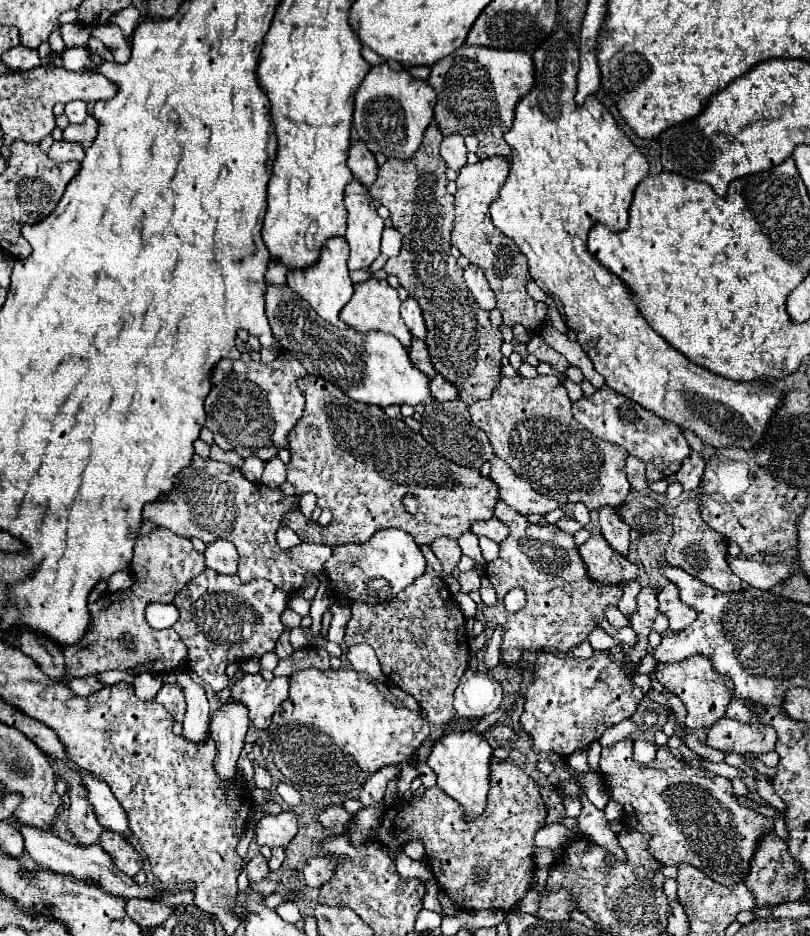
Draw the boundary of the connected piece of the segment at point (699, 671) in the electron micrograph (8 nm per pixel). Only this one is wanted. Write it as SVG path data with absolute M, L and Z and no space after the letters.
M693 655L681 663L667 663L667 665L657 665L657 679L661 681L663 687L673 691L687 707L687 719L685 725L689 729L709 729L713 723L717 723L725 711L727 705L731 703L733 695L733 685L727 683L725 673L717 673L713 669L713 663L707 657Z

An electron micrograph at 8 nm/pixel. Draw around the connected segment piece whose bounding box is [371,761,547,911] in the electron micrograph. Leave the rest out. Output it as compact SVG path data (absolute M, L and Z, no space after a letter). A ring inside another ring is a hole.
M497 761L497 763L491 763L491 789L487 795L485 811L477 819L467 821L461 809L463 807L455 799L451 799L445 791L441 791L435 785L435 787L429 787L419 801L397 803L395 807L387 809L385 815L381 817L379 829L373 831L371 839L377 843L381 841L389 849L391 857L395 857L395 851L401 849L405 843L413 839L421 839L425 843L427 859L429 859L431 871L439 887L445 893L449 893L449 897L453 897L453 903L459 909L471 911L471 909L511 909L515 907L517 901L521 901L523 895L531 889L531 879L535 871L533 837L537 829L545 825L545 817L547 817L547 807L539 795L539 785L521 767L513 765L511 761ZM477 869L483 869L487 873L487 879L479 881Z

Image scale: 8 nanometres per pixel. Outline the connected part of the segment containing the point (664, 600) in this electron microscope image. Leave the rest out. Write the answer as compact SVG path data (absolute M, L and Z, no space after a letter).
M667 583L663 591L657 595L659 609L669 617L669 627L679 633L681 629L689 627L695 621L695 613L691 605L685 605L681 597L677 597L677 585Z

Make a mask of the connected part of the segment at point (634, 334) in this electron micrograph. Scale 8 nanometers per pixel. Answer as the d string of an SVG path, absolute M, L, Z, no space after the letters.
M559 21L547 43L541 43L535 49L533 65L535 85L517 103L513 125L505 133L505 141L511 147L511 173L491 205L493 225L519 245L521 253L527 257L533 281L555 299L567 327L577 333L583 351L611 389L633 399L653 415L667 419L681 429L693 431L705 445L715 449L729 445L757 449L765 439L771 415L777 413L783 391L765 379L745 383L731 381L689 361L657 331L653 331L633 301L631 289L587 251L587 233L597 221L611 225L613 229L625 229L633 191L649 173L649 161L617 125L615 117L597 95L589 97L585 105L575 103L579 49L565 27L565 21Z

